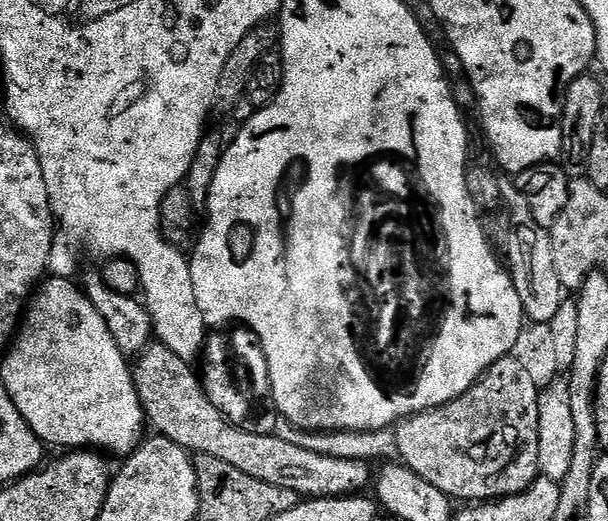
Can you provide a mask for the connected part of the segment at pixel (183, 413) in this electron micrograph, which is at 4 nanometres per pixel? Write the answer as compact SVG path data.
M151 341L133 363L132 373L145 421L149 425L151 422L161 437L180 444L189 450L191 455L216 456L216 460L224 460L227 464L232 464L232 468L240 468L240 472L246 473L247 476L256 476L256 480L264 480L264 484L276 484L276 488L288 488L288 492L296 492L306 500L358 496L365 491L362 489L369 482L371 485L372 466L369 461L320 455L319 452L308 451L307 448L282 440L275 432L257 434L254 430L245 430L247 428L245 425L229 422L220 412L220 408L216 408L216 404L208 400L206 390L202 387L202 379L196 373L195 367L180 356L176 356L176 352L172 352L172 348L168 348L162 342Z

